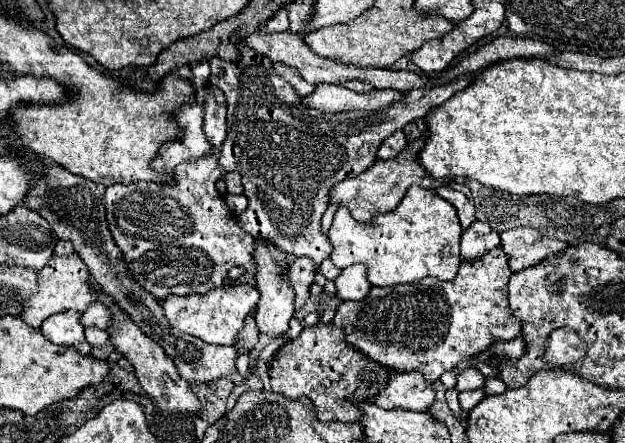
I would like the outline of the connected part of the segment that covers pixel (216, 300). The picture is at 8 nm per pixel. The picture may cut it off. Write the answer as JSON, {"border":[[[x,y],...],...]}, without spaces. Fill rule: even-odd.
{"border":[[[250,284],[226,286],[222,290],[212,290],[208,294],[194,294],[184,298],[168,298],[162,302],[164,314],[172,328],[202,338],[208,344],[236,344],[238,332],[244,328],[244,320],[254,312],[260,294]]]}

